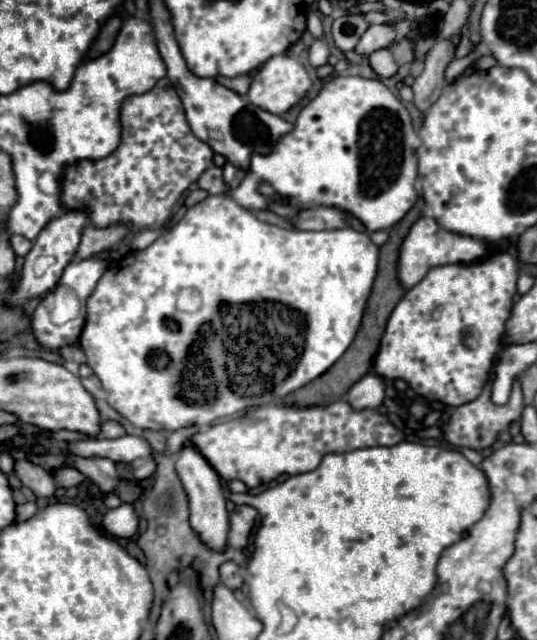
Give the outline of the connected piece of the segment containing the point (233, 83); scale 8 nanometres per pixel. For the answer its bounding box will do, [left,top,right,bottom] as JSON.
[216,75,250,97]

